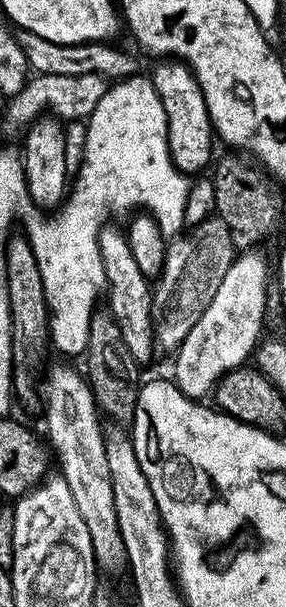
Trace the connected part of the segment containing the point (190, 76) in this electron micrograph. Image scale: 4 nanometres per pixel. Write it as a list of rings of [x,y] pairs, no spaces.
[[[169,57],[155,63],[158,64],[155,65],[154,72],[149,72],[148,78],[152,81],[152,85],[160,97],[160,105],[164,105],[164,113],[168,121],[168,149],[170,150],[170,159],[174,163],[174,168],[181,171],[183,175],[187,177],[197,176],[199,173],[202,173],[197,173],[197,171],[204,170],[206,166],[207,170],[215,158],[214,143],[216,144],[216,132],[210,120],[208,105],[204,101],[204,93],[196,81],[194,70],[186,63]]]

